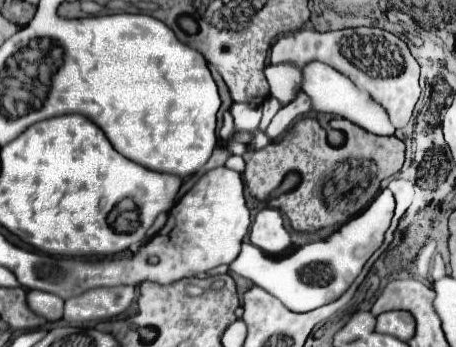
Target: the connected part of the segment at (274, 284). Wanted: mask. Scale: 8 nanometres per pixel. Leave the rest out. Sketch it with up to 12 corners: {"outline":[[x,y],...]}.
{"outline":[[384,189],[328,239],[270,257],[244,241],[230,269],[290,311],[338,299],[382,245]]}

